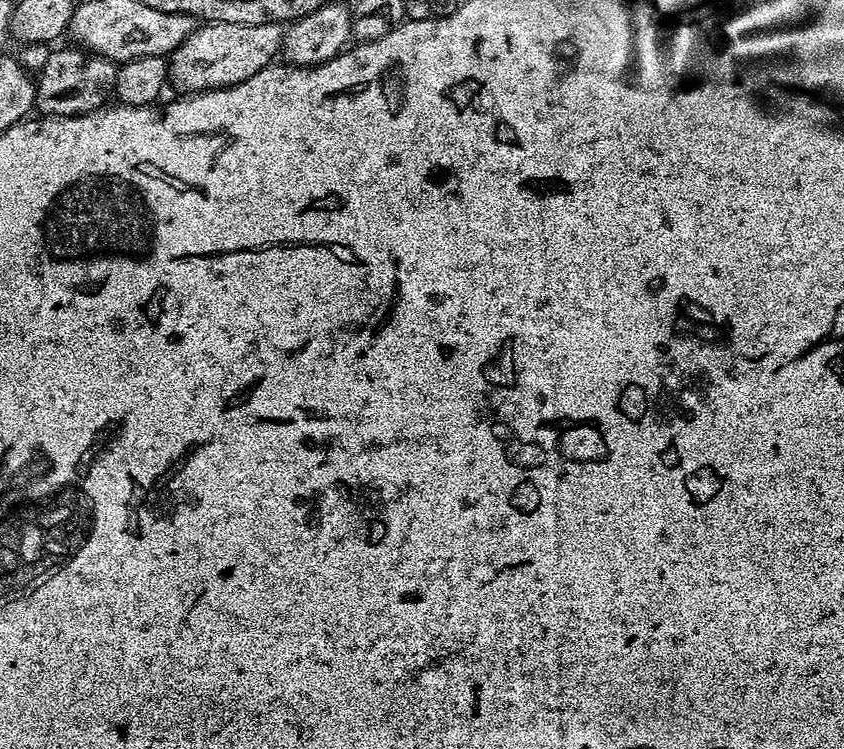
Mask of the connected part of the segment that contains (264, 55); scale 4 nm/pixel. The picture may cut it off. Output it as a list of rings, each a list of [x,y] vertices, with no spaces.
[[[235,22],[201,23],[188,35],[186,42],[182,42],[170,54],[168,75],[171,83],[176,83],[181,93],[191,94],[246,82],[246,78],[273,63],[274,57],[281,51],[284,33],[285,29],[278,24],[238,26]]]

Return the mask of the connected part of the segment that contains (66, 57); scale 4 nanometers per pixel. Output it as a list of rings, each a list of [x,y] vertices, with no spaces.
[[[79,46],[52,50],[46,66],[35,77],[36,108],[46,116],[81,116],[105,107],[116,90],[117,65]]]

